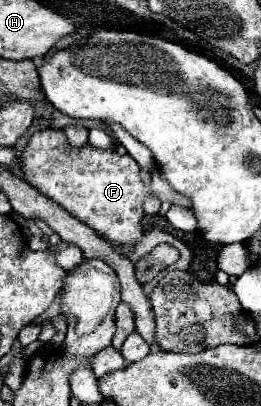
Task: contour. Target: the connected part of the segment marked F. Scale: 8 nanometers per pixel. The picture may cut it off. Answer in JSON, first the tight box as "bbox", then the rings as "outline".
{"bbox":[20,128,190,246],"outline":[[[54,128],[34,132],[28,138],[24,152],[20,154],[20,166],[24,180],[32,188],[54,200],[66,212],[72,212],[74,218],[82,220],[114,246],[136,244],[142,238],[142,204],[146,196],[156,196],[158,200],[170,204],[174,202],[180,206],[190,206],[190,200],[176,194],[158,168],[152,170],[150,184],[144,184],[140,180],[138,162],[128,154],[120,156],[116,150],[102,150],[92,144],[74,148],[68,144],[66,134]]]}

